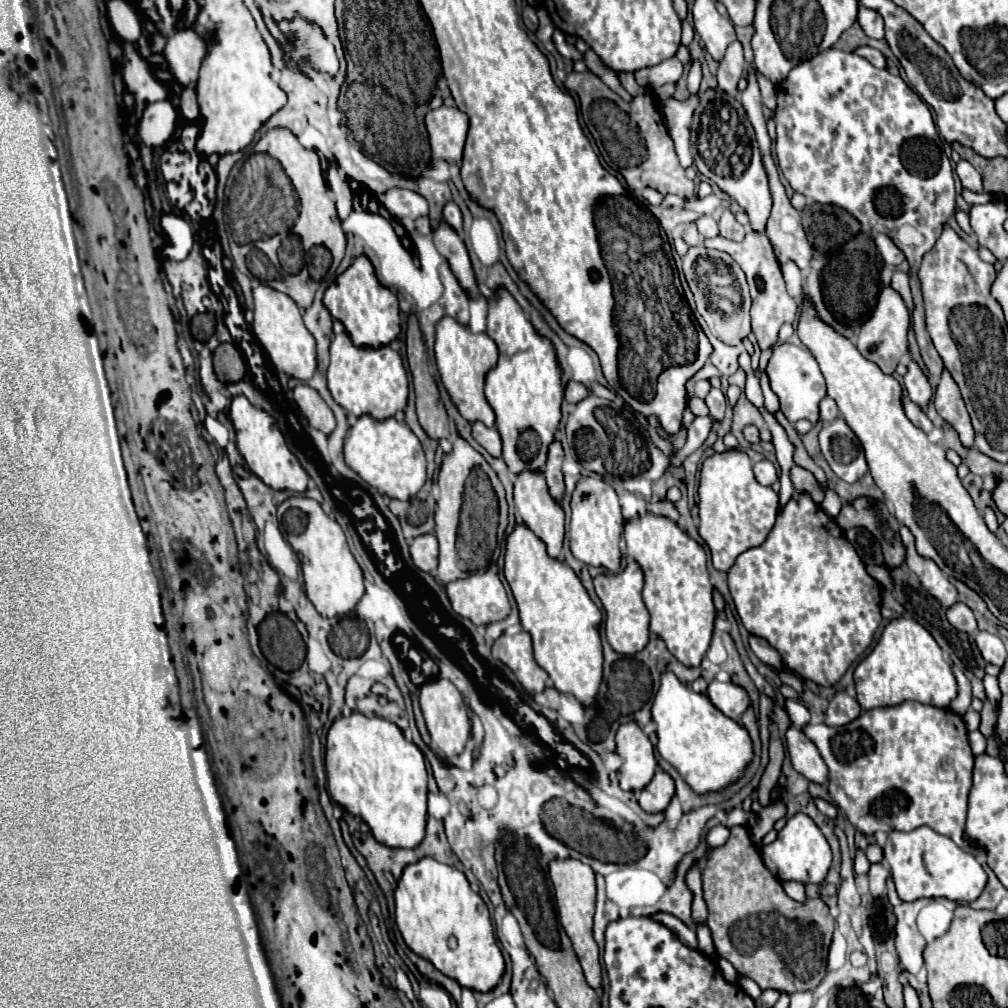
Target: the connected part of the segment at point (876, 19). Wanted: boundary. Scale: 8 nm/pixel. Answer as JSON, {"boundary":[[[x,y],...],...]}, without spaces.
{"boundary":[[[860,6],[858,24],[862,26],[862,30],[864,30],[870,38],[876,38],[876,40],[882,40],[882,38],[884,38],[884,22],[882,22],[882,18],[880,18],[874,10],[868,10],[868,8]]]}

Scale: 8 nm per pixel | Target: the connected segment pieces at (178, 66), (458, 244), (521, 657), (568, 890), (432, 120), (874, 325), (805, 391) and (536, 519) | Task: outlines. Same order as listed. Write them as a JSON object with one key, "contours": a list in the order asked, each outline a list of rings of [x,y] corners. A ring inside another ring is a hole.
{"contours":[[[[192,28],[177,31],[174,36],[170,36],[163,51],[172,76],[182,86],[198,80],[198,70],[204,54],[206,44]]],[[[440,222],[434,228],[434,244],[436,244],[438,252],[448,260],[448,264],[450,264],[454,276],[458,278],[460,286],[464,288],[464,292],[470,298],[478,298],[478,286],[476,286],[474,272],[472,272],[472,264],[470,264],[466,246],[460,240],[460,236],[446,222]]],[[[518,632],[512,636],[502,634],[492,646],[492,656],[496,656],[514,672],[528,694],[544,692],[548,684],[548,674],[534,660],[532,638],[528,636],[528,632]]],[[[552,860],[550,862],[550,880],[556,890],[556,904],[558,904],[558,916],[566,930],[566,934],[572,940],[572,946],[578,954],[578,960],[584,968],[586,980],[592,988],[600,988],[602,972],[600,972],[600,960],[598,960],[598,944],[592,936],[592,918],[594,918],[594,904],[596,904],[596,880],[594,870],[588,864],[582,864],[580,860]]],[[[440,106],[426,116],[426,128],[432,146],[432,158],[460,164],[470,120],[456,106]]],[[[886,286],[886,288],[882,288],[882,292],[878,296],[878,304],[876,304],[872,316],[868,318],[868,322],[864,322],[860,326],[856,348],[860,350],[860,354],[866,360],[880,366],[880,370],[884,374],[892,374],[896,370],[896,366],[898,366],[900,356],[908,350],[906,334],[908,334],[908,308],[904,306],[902,296]]],[[[790,342],[776,346],[768,362],[768,378],[772,390],[780,398],[780,410],[792,424],[800,418],[808,418],[812,424],[818,422],[818,404],[826,396],[826,382],[818,368],[818,362],[808,350],[794,346]]],[[[524,470],[524,472],[520,472],[516,476],[516,482],[514,482],[514,502],[516,502],[518,516],[524,520],[524,524],[540,540],[546,542],[548,554],[558,558],[560,550],[562,550],[562,542],[564,542],[564,510],[562,510],[558,500],[552,500],[552,496],[548,496],[548,486],[546,486],[542,470],[540,472]]]]}

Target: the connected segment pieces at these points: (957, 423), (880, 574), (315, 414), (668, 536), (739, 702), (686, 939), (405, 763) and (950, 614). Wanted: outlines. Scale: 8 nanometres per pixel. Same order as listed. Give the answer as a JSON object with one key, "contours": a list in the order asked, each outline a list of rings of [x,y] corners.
{"contours":[[[[944,370],[940,384],[936,388],[936,398],[934,398],[936,410],[938,414],[960,434],[960,442],[966,448],[974,446],[974,430],[970,424],[970,416],[966,412],[964,400],[960,396],[960,390],[956,386],[956,382],[952,380],[952,376]]],[[[867,566],[867,572],[874,580],[878,580],[884,588],[892,588],[892,580],[890,580],[890,573],[886,567],[883,566]]],[[[298,384],[292,390],[292,394],[294,394],[294,400],[296,400],[298,408],[308,418],[312,428],[316,428],[316,430],[320,430],[324,434],[330,434],[334,430],[334,426],[336,426],[334,414],[314,388],[308,388],[306,384]]],[[[650,512],[624,524],[624,540],[628,556],[642,566],[646,576],[642,598],[652,618],[650,630],[666,642],[668,650],[684,666],[700,666],[700,660],[710,646],[716,618],[712,602],[714,588],[706,570],[704,548],[680,530],[676,522]]],[[[712,680],[708,684],[706,694],[712,700],[712,704],[732,720],[738,720],[744,714],[744,710],[750,706],[750,698],[748,698],[746,690],[732,682]]],[[[654,914],[654,918],[656,918],[658,922],[662,922],[664,926],[668,926],[668,928],[678,936],[678,940],[680,940],[680,942],[684,942],[684,944],[686,944],[686,946],[690,946],[690,948],[700,950],[700,948],[698,948],[696,934],[694,934],[686,924],[682,924],[676,916],[668,916],[668,914]]],[[[360,712],[342,716],[328,730],[324,756],[332,800],[360,816],[378,842],[390,848],[416,848],[422,842],[427,818],[426,762],[396,724]]],[[[956,602],[952,608],[948,608],[946,618],[960,632],[974,632],[976,630],[974,612],[964,602]]]]}

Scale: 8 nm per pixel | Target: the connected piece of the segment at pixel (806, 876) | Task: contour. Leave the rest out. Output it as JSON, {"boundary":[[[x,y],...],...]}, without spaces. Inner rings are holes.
{"boundary":[[[802,812],[792,816],[786,822],[786,826],[778,832],[778,838],[762,848],[762,858],[766,868],[780,880],[798,880],[802,884],[820,884],[826,878],[828,868],[832,864],[832,852],[824,834],[816,826],[816,822]]]}

